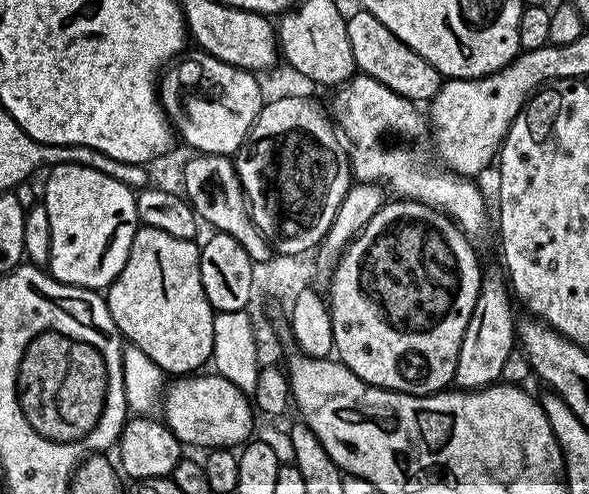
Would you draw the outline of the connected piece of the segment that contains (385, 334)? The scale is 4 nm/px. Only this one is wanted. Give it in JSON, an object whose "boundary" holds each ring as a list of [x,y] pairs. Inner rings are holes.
{"boundary":[[[396,198],[383,204],[374,214],[374,218],[370,218],[370,222],[366,222],[366,226],[348,243],[347,248],[340,253],[340,260],[331,269],[332,285],[329,286],[328,292],[326,291],[326,299],[328,312],[332,315],[334,352],[340,363],[348,367],[355,376],[362,378],[362,382],[373,384],[376,388],[405,392],[411,396],[429,396],[431,392],[445,391],[453,383],[458,366],[458,350],[462,346],[470,314],[474,314],[474,306],[480,293],[482,271],[480,272],[480,260],[472,250],[472,243],[464,231],[437,208],[420,204],[417,200],[403,198]]]}

